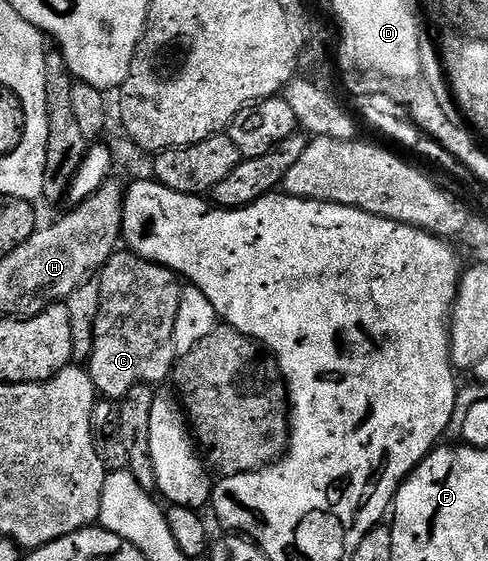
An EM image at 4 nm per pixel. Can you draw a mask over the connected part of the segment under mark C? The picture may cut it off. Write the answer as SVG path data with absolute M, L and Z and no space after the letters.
M116 251L107 259L96 277L100 283L100 315L94 324L94 343L88 372L95 390L103 398L121 399L137 385L158 387L173 374L176 358L172 331L176 331L176 315L180 312L180 295L184 288L177 273L145 261L129 251Z

